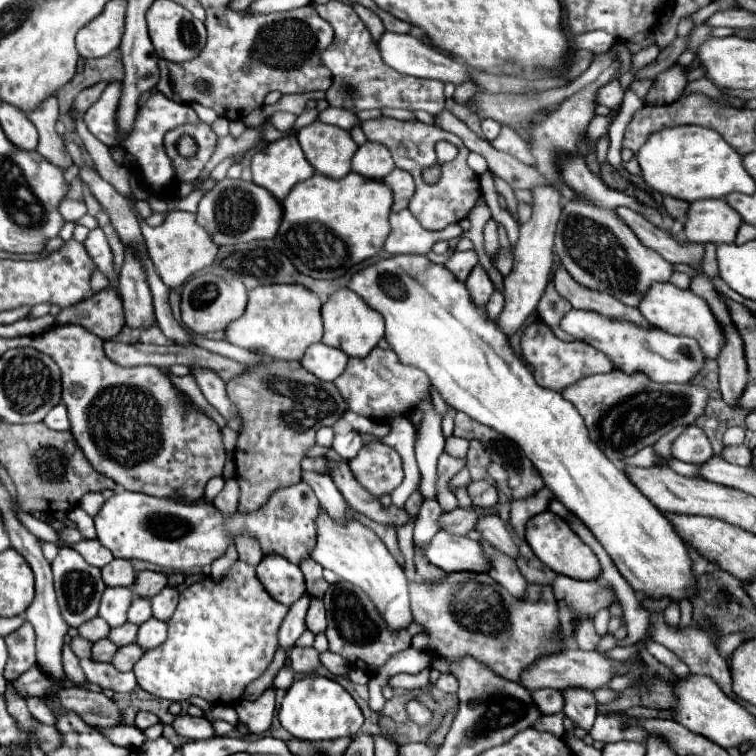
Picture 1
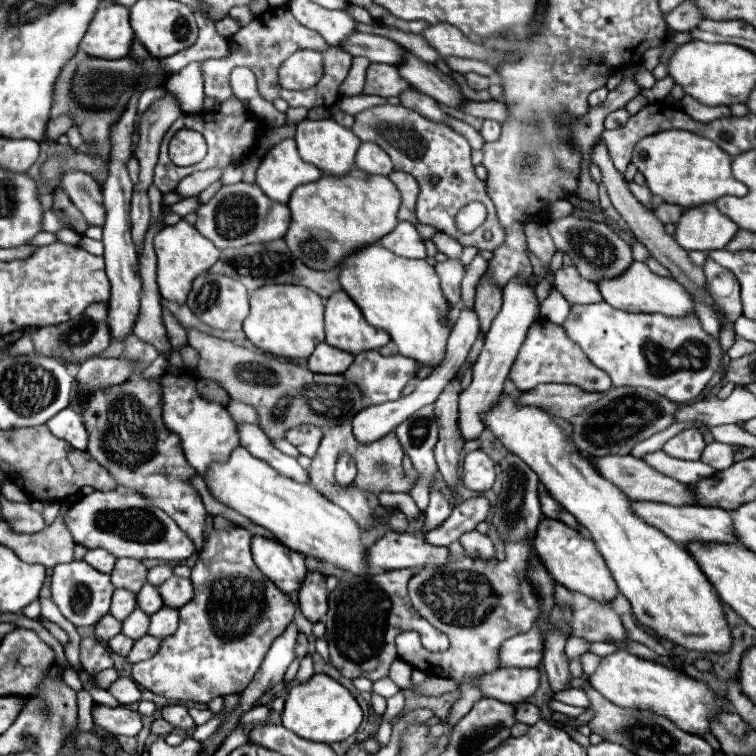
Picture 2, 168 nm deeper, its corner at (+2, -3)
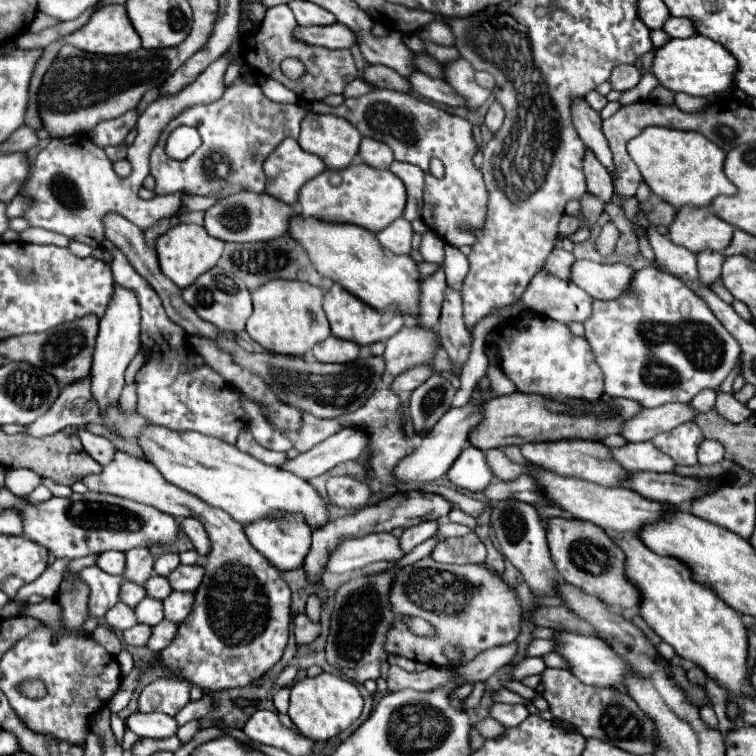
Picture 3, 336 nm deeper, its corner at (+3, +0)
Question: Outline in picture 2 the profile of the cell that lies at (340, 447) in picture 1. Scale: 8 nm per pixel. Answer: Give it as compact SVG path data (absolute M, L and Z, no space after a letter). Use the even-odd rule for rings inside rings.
M343 452L343 454L339 456L339 460L337 460L335 480L337 480L339 484L349 484L349 482L353 482L355 472L357 472L357 468L355 468L355 460L353 460L347 452Z

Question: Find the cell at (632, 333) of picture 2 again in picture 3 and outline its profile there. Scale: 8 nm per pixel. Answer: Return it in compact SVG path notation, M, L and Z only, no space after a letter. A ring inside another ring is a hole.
M648 265L634 273L628 289L610 301L594 301L594 313L584 323L586 341L590 343L596 363L604 373L606 395L634 399L644 407L664 403L690 403L704 389L718 389L736 367L740 343L724 329L708 305L692 293L680 279Z

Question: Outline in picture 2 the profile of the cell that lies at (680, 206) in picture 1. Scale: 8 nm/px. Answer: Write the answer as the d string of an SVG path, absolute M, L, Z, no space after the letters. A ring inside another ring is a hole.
M659 202L659 204L657 204L657 208L655 208L655 212L657 212L657 218L659 218L663 224L669 224L669 222L677 224L677 222L679 222L679 218L681 218L681 214L683 214L683 208L681 208L681 206L677 206L677 204Z

